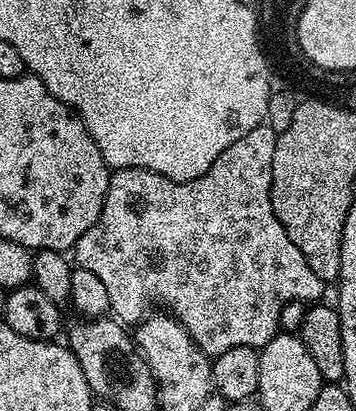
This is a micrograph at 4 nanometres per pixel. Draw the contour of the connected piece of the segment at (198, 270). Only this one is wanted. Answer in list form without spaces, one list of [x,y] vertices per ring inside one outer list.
[[[267,123],[254,127],[254,131],[242,135],[242,139],[238,139],[238,143],[230,143],[230,147],[226,147],[226,151],[222,151],[222,155],[218,155],[218,159],[214,159],[210,171],[198,175],[198,179],[171,181],[149,169],[118,169],[109,176],[108,194],[102,211],[98,215],[94,227],[90,227],[90,231],[86,231],[86,235],[82,235],[82,239],[78,239],[78,243],[74,246],[74,254],[76,253],[75,264],[86,271],[94,271],[94,275],[98,275],[98,280],[105,285],[106,296],[110,298],[110,313],[115,320],[132,327],[143,321],[149,311],[159,307],[180,321],[182,327],[186,327],[186,331],[194,339],[196,346],[203,353],[208,354],[209,358],[214,359],[218,355],[222,355],[222,351],[230,351],[230,347],[250,347],[257,351],[263,349],[264,345],[270,343],[270,339],[275,337],[280,329],[282,307],[286,307],[286,303],[295,301],[316,303],[323,298],[320,296],[326,289],[326,282],[318,279],[318,275],[314,275],[314,271],[310,271],[310,263],[306,259],[306,255],[302,255],[302,251],[298,251],[298,247],[294,247],[290,235],[286,235],[286,227],[282,227],[282,223],[278,223],[278,219],[274,215],[272,156],[277,136],[278,134]]]

